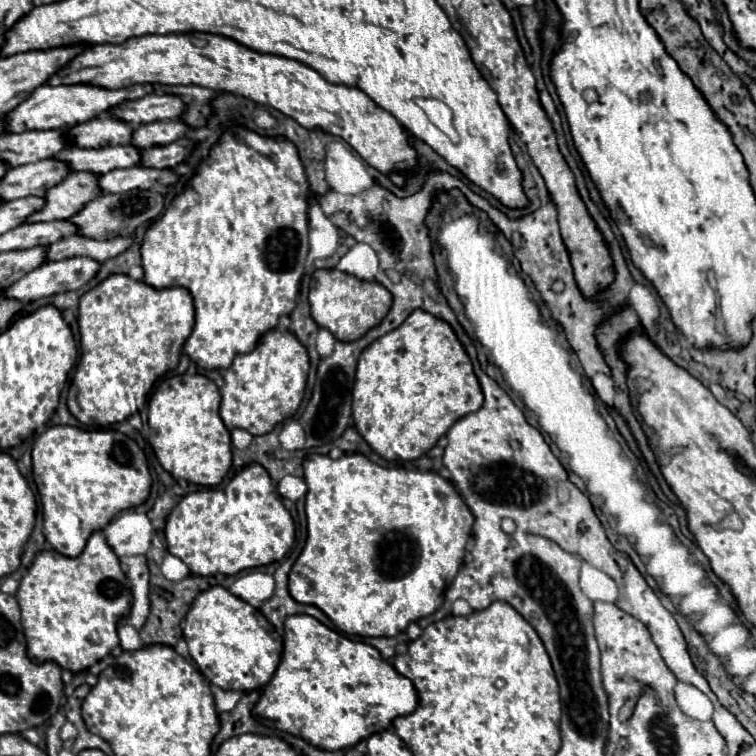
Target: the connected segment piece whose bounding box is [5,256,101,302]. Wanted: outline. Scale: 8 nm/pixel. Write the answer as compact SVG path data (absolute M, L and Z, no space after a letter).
M87 256L65 258L57 262L45 262L41 268L25 274L13 286L5 290L5 298L19 298L25 302L39 300L43 296L53 296L61 292L73 292L83 288L95 278L101 264Z

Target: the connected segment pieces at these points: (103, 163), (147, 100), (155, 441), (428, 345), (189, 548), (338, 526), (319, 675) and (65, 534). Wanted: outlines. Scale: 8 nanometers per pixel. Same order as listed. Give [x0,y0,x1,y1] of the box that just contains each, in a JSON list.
[[57,144,141,174],[111,94,185,126],[149,374,232,486],[353,310,481,460],[165,464,295,576],[289,454,475,638],[253,614,417,750],[33,426,151,558]]

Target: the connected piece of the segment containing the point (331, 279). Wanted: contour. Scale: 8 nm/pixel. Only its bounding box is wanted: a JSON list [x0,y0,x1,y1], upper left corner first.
[309,270,391,342]

